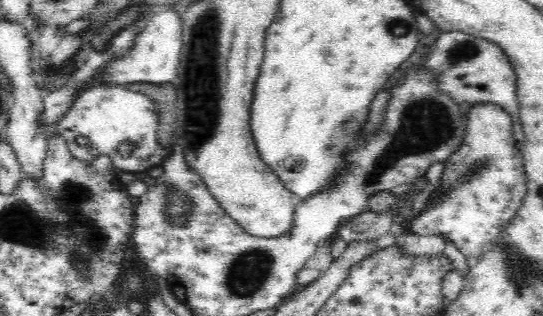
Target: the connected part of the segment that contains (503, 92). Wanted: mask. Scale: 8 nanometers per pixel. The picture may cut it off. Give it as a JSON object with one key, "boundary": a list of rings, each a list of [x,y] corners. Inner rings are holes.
{"boundary":[[[461,31],[441,32],[436,40],[422,66],[435,71],[439,91],[455,99],[459,105],[462,102],[468,102],[471,106],[495,103],[503,107],[511,115],[514,138],[522,142],[526,136],[519,118],[517,77],[502,48],[487,39]]]}

